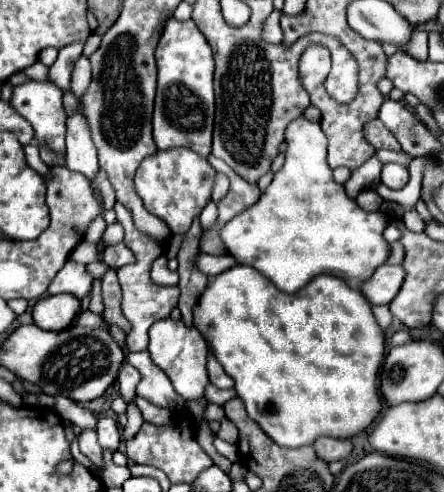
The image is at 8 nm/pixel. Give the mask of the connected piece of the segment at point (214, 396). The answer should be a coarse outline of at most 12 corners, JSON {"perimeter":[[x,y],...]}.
{"perimeter":[[208,384],[204,397],[215,404],[224,405],[236,397],[234,389],[214,389]]}

